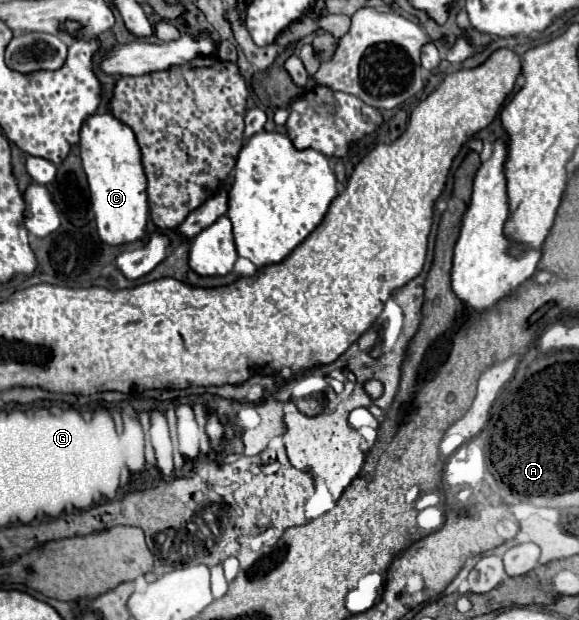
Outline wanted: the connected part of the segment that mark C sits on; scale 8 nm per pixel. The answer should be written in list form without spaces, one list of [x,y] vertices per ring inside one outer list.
[[[111,113],[91,115],[81,129],[79,141],[83,169],[89,181],[91,207],[97,221],[97,233],[107,245],[135,243],[145,237],[147,229],[147,181],[141,165],[141,153],[133,131],[119,123]]]

